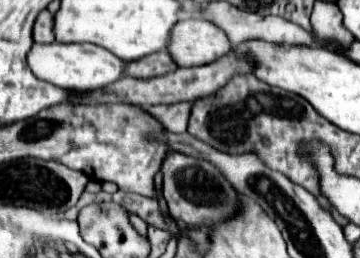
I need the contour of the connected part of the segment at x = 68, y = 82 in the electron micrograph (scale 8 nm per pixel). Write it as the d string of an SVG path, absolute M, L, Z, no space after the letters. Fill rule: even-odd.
M52 43L52 45L34 45L32 53L28 53L28 67L36 77L42 81L48 81L52 85L58 85L62 89L70 91L96 91L104 89L118 79L124 77L126 63L112 55L108 49L102 49L92 43Z

